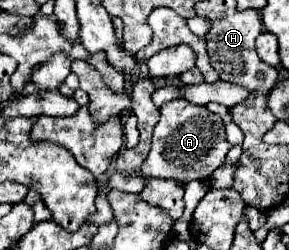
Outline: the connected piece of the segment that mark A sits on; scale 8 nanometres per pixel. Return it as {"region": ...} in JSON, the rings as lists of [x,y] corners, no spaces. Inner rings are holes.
{"region":[[[178,98],[160,108],[160,122],[154,128],[152,148],[142,164],[142,174],[146,178],[166,178],[184,184],[192,180],[208,180],[210,174],[222,166],[230,148],[232,146],[226,142],[224,134],[224,122],[218,114]]]}

